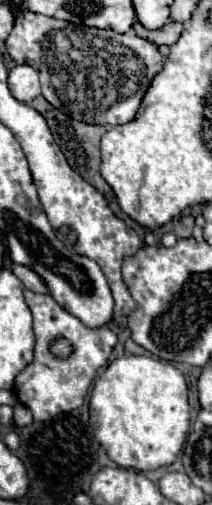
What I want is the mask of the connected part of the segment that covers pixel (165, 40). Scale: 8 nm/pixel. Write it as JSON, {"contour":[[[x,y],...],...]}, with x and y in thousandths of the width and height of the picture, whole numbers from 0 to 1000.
{"contour":[[[802,42],[802,46],[783,46],[764,57],[736,57],[736,61],[708,61],[708,57],[670,53],[660,46],[632,50],[642,69],[660,69],[660,73],[679,73],[679,77],[708,77],[708,81],[726,81],[736,89],[821,89],[821,85],[840,81],[858,57],[868,57],[868,46],[830,46],[830,42]]]}

